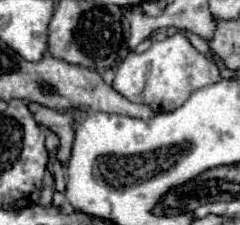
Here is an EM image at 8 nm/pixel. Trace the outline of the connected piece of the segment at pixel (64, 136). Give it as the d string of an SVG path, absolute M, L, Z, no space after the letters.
M35 102L27 104L29 110L33 112L35 120L39 126L49 128L51 132L55 132L59 136L59 150L57 150L57 160L65 166L69 156L71 156L71 146L73 146L73 138L75 138L75 130L73 130L73 114L71 112L59 112L59 110L51 110L45 106L39 106Z

